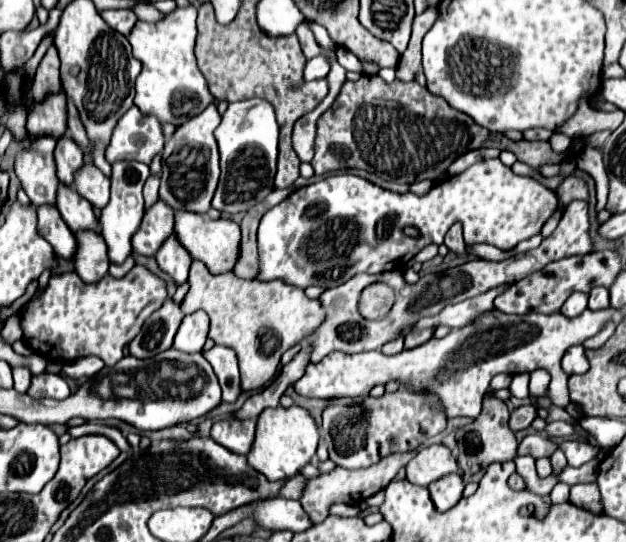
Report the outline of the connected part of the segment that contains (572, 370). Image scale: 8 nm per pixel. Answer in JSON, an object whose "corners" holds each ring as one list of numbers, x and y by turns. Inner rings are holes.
{"corners":[[570,348,562,360,562,368,568,376,572,374,584,374,588,370,588,364,586,364,586,356,584,356,584,348,582,350,576,350,576,348],[572,354,580,354,580,356,572,356]]}

